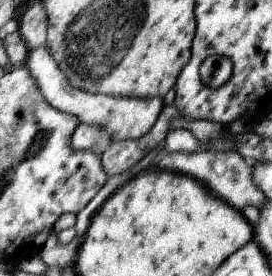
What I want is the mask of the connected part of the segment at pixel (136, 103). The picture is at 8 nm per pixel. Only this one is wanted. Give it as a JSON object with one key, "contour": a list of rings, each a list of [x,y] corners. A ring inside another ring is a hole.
{"contour":[[[47,47],[29,50],[25,66],[28,67],[38,81],[38,88],[41,90],[43,97],[55,109],[75,116],[79,124],[98,126],[102,130],[106,130],[115,142],[136,140],[143,137],[155,125],[161,110],[164,108],[164,98],[160,97],[126,98],[105,94],[90,94],[89,92],[75,89],[60,70],[58,63],[53,59]]]}

